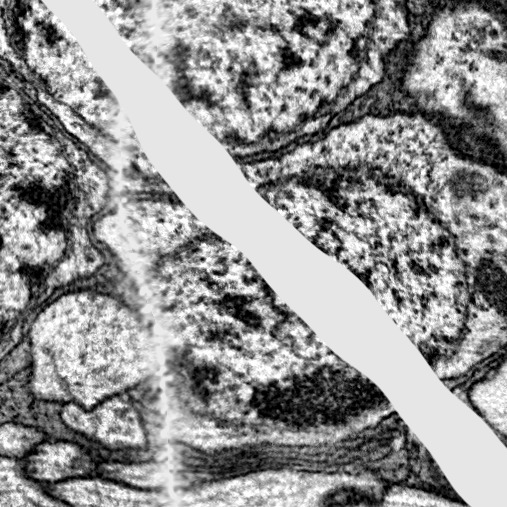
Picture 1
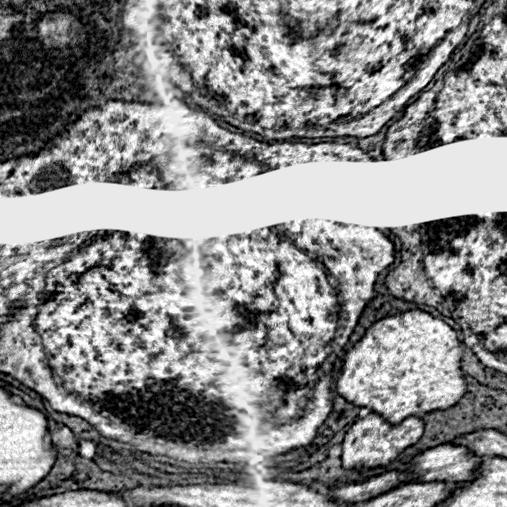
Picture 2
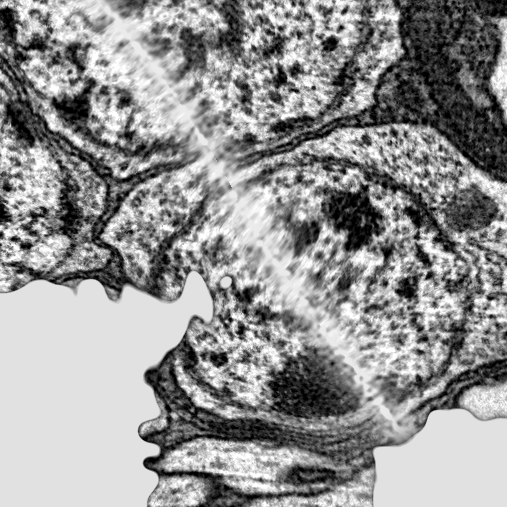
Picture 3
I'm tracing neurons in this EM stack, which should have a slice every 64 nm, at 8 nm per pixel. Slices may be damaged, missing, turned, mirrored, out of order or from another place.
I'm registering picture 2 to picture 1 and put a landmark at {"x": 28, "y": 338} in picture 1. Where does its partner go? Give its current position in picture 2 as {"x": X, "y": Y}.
{"x": 458, "y": 345}

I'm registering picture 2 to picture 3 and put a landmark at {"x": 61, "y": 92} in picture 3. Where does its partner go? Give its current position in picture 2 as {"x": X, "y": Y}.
{"x": 436, "y": 34}

